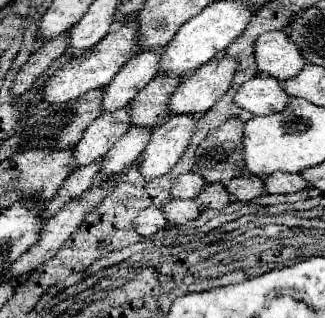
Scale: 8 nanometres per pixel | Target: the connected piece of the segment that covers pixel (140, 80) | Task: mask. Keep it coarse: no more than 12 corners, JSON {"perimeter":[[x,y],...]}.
{"perimeter":[[156,54],[128,60],[104,86],[102,112],[128,106],[156,76]]}

